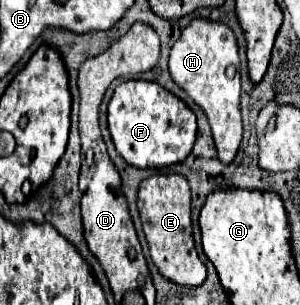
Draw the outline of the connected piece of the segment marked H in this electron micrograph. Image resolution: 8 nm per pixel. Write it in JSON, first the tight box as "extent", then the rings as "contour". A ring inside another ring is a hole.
{"extent":[169,19,241,165],"contour":[[[193,19],[189,27],[183,29],[181,37],[175,41],[175,45],[169,51],[169,73],[171,79],[205,111],[207,121],[211,125],[217,159],[225,165],[229,165],[241,143],[241,111],[239,111],[239,75],[229,79],[225,75],[227,67],[239,67],[239,53],[237,53],[237,41],[233,31],[223,23],[211,23],[207,19]]]}

